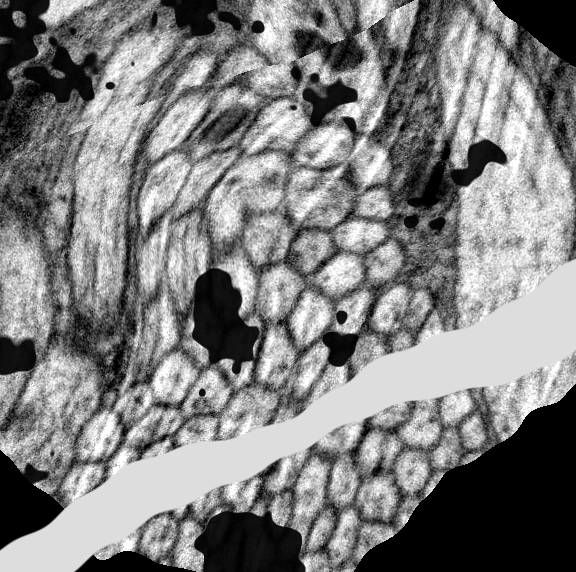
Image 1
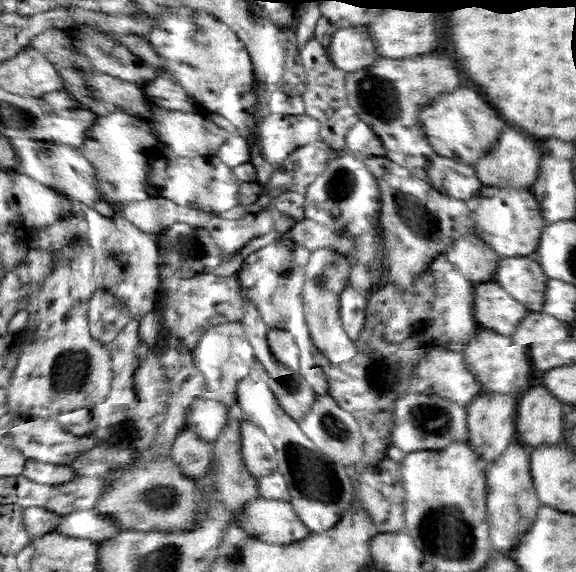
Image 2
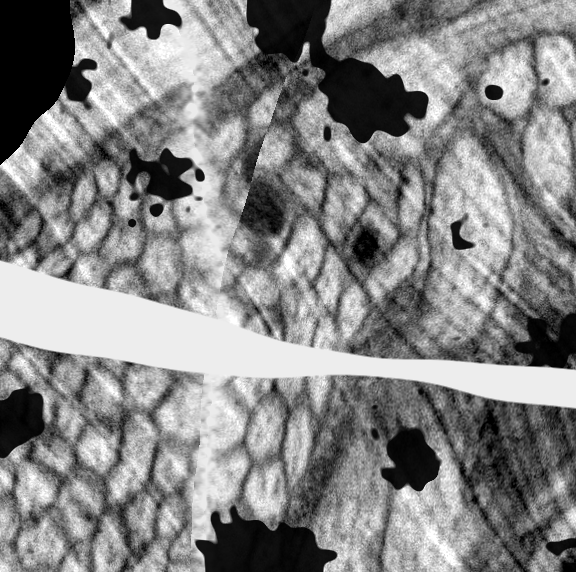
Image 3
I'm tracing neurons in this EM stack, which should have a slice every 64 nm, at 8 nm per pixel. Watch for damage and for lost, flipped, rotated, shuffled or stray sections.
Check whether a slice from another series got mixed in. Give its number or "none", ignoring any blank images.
2

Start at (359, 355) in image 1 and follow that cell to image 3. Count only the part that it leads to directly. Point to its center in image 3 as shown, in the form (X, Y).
(126, 239)

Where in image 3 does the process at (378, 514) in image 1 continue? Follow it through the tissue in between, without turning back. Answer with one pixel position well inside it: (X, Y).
(32, 360)

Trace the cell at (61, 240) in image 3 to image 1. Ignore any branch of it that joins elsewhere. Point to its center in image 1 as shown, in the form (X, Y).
(445, 456)

